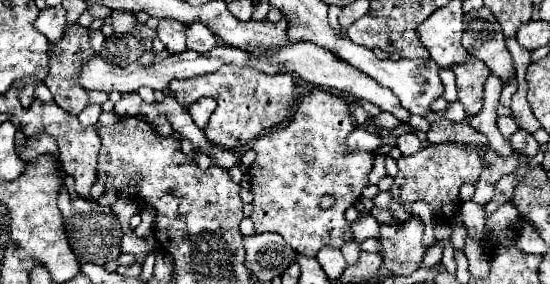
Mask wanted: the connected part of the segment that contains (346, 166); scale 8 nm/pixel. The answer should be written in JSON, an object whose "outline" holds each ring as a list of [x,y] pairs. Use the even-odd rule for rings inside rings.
{"outline":[[[311,91],[309,95],[301,97],[297,115],[285,129],[277,129],[271,133],[265,133],[263,137],[253,141],[253,149],[257,153],[255,163],[249,167],[249,179],[251,179],[251,193],[253,193],[253,213],[251,219],[255,223],[257,233],[279,233],[297,253],[315,257],[317,251],[323,245],[341,247],[343,243],[353,239],[351,225],[345,219],[347,207],[355,205],[361,199],[363,187],[369,185],[369,171],[373,167],[373,153],[357,151],[357,153],[345,153],[343,143],[347,135],[353,131],[349,105],[343,97],[323,93],[323,91]],[[331,195],[335,199],[335,205],[329,209],[323,209],[319,205],[321,197]]]}

